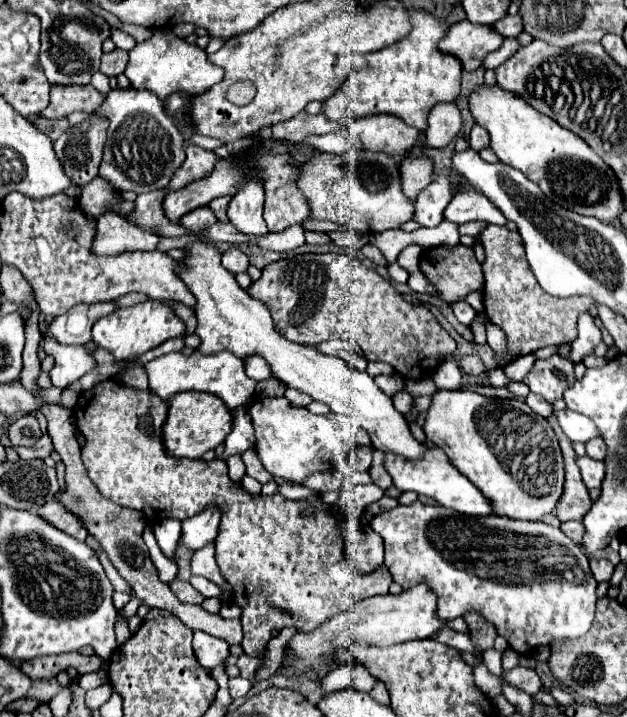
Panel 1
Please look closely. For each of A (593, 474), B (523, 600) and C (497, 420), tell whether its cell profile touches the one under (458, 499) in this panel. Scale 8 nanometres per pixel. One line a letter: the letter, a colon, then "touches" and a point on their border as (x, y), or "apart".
A: apart
B: touches (461, 512)
C: touches (466, 477)

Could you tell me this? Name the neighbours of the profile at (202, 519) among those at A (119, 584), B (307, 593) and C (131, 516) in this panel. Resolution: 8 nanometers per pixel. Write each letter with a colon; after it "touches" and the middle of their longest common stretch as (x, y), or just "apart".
A: apart
B: touches (206, 507)
C: apart

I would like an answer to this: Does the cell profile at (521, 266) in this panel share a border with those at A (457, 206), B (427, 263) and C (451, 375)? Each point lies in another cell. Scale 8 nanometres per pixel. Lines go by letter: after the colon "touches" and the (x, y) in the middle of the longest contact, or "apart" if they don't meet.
A: touches (496, 224)
B: touches (483, 277)
C: apart

